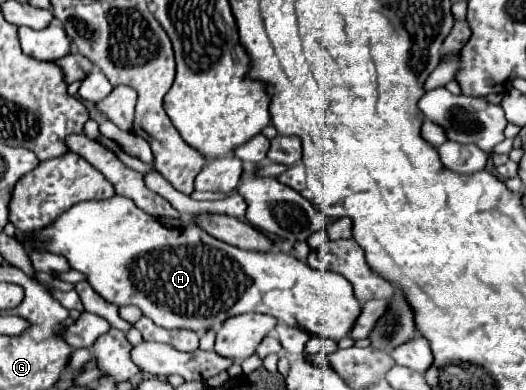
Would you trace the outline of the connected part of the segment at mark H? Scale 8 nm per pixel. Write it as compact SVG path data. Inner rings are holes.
M112 196L106 200L90 200L72 206L64 212L48 230L32 234L18 234L18 240L34 236L36 244L48 252L56 252L68 258L74 270L88 276L90 286L110 304L126 306L136 304L144 316L164 328L188 328L202 334L208 328L220 328L226 318L246 312L260 312L278 318L288 326L296 326L312 336L324 336L330 340L342 340L350 336L356 318L362 312L362 304L356 302L352 284L336 272L312 270L306 262L286 256L284 252L250 252L230 246L198 226L166 228L156 218L142 212L130 198Z

